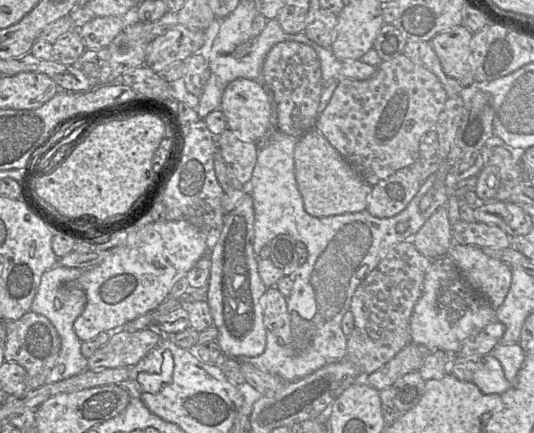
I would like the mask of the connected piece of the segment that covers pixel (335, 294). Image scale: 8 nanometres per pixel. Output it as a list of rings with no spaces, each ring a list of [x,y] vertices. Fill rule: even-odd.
[[[265,86],[271,103],[271,117],[270,117],[270,123],[269,128],[266,131],[265,135],[262,138],[262,143],[258,146],[258,154],[257,154],[257,161],[255,164],[255,167],[252,172],[251,180],[249,181],[249,185],[247,187],[247,192],[249,192],[253,198],[253,207],[254,207],[254,238],[253,238],[253,249],[255,254],[257,255],[261,249],[268,245],[269,242],[279,234],[287,234],[291,236],[293,239],[299,242],[303,242],[308,251],[308,257],[304,264],[299,266],[299,268],[289,275],[293,281],[293,287],[291,290],[290,295],[286,298],[287,301],[287,322],[279,329],[277,330],[267,330],[266,332],[266,347],[262,354],[256,357],[247,357],[247,356],[236,356],[232,357],[235,360],[237,360],[240,363],[249,363],[256,368],[259,368],[261,370],[264,370],[269,373],[276,374],[282,378],[284,378],[287,381],[294,381],[299,380],[303,378],[304,376],[307,376],[311,374],[312,372],[316,371],[317,369],[321,368],[322,366],[335,362],[338,360],[343,359],[347,355],[347,336],[343,333],[341,329],[341,321],[343,318],[343,315],[350,310],[350,303],[352,296],[354,294],[354,291],[356,290],[357,286],[367,277],[367,275],[378,265],[378,263],[381,261],[382,258],[385,257],[385,255],[388,253],[391,247],[396,245],[397,243],[403,242],[403,241],[409,241],[411,240],[412,236],[417,233],[417,231],[421,228],[421,226],[424,223],[425,219],[423,216],[427,212],[427,210],[432,206],[432,204],[425,210],[420,211],[420,203],[422,198],[426,194],[432,194],[433,201],[435,201],[435,194],[437,193],[437,186],[436,181],[438,180],[438,176],[442,176],[445,168],[440,168],[437,170],[434,174],[430,175],[425,181],[421,183],[421,186],[416,193],[416,195],[412,198],[412,200],[409,202],[407,207],[401,211],[400,213],[396,214],[393,217],[388,218],[378,218],[370,214],[367,209],[360,211],[360,212],[354,212],[354,213],[344,213],[339,215],[332,215],[332,216],[326,216],[326,217],[314,217],[308,214],[304,209],[304,203],[303,199],[301,197],[301,194],[298,190],[296,178],[295,178],[295,171],[294,171],[294,149],[295,145],[297,143],[297,138],[290,137],[289,135],[281,132],[277,127],[277,109],[274,103],[274,99],[272,95],[270,94],[269,90]],[[400,222],[407,223],[407,229],[400,233],[397,231],[396,226]]]

